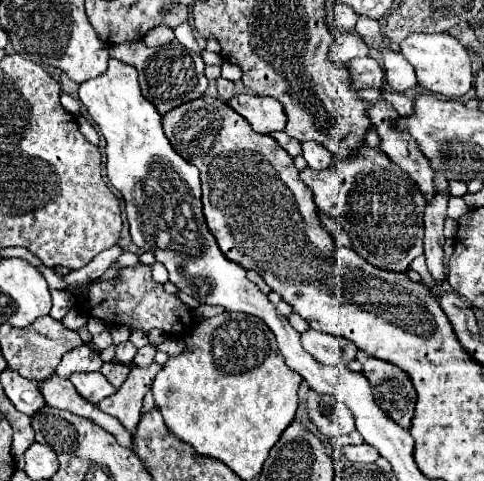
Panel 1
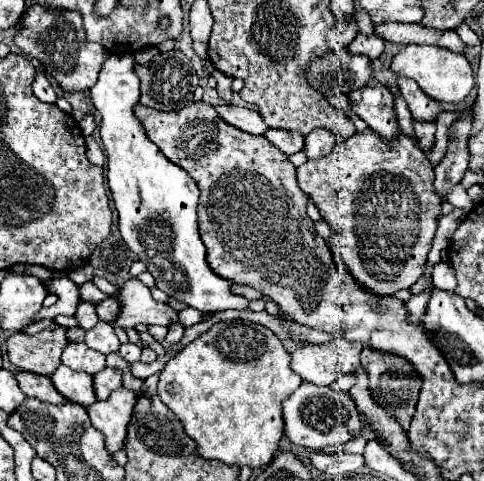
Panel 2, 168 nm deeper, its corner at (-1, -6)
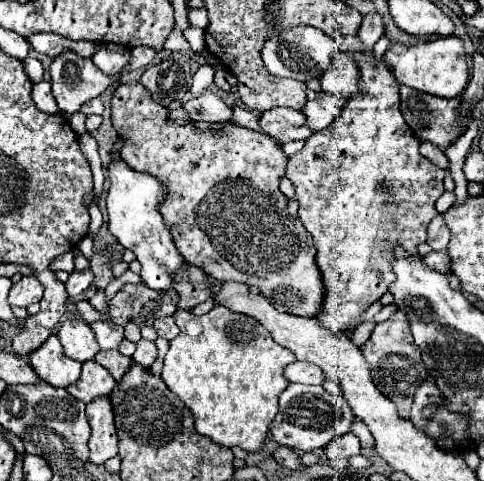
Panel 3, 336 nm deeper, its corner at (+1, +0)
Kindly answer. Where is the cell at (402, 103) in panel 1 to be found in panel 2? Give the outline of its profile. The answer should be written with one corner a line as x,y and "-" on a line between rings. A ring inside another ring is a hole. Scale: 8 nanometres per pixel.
414,120
414,132
416,132
418,144
422,146
422,152
430,152
432,146
434,146
436,124
434,122
416,122

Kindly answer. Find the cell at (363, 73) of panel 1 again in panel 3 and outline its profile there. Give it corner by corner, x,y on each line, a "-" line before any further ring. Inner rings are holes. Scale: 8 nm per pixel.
296,26
292,30
288,30
286,34
278,36
278,38
270,38
266,40
266,48
262,48
262,60
268,68
270,74
274,76
284,76
284,78
294,78
300,82
310,82
310,80
318,80
330,66
330,62
336,56
336,48
340,44
326,36
324,32
310,28
310,26

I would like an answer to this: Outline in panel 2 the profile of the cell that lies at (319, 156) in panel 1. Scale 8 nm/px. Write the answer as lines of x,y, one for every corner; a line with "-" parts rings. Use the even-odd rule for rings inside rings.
314,128
306,136
304,152
308,154
308,158
322,158
332,152
336,142
338,142
336,136
332,136
332,132
328,132
328,128

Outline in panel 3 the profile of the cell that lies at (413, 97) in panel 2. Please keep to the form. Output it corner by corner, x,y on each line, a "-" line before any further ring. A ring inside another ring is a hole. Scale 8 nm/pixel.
400,86
400,100
402,100
402,104
400,104
402,116
404,116
406,124
414,130
414,134
420,140
434,142
442,150
448,148
460,134
464,134
464,130
468,126
466,118
462,118
462,122
458,122
458,102
460,102
460,98
446,100
446,98
422,94
422,92
418,92
410,86

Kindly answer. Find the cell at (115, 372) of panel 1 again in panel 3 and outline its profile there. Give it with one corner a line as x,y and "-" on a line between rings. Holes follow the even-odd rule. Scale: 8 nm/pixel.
90,360
90,362
82,364
82,374
74,386
68,386
68,392
74,398
88,404
98,396
108,396
114,386
116,386
116,382
114,382
112,374
98,362

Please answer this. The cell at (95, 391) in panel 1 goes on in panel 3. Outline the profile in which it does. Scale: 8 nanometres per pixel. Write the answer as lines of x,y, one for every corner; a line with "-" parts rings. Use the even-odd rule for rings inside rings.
54,334
40,346
40,350
30,354
30,366
36,370
42,382
56,388
68,388
70,384
74,384
82,370
80,362
66,358

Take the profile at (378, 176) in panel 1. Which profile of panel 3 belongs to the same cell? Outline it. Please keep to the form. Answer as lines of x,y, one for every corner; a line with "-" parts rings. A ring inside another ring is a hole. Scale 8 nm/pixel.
362,54
356,56
356,62
362,74
364,94
344,102
342,114
334,120
334,126
322,134
312,134
306,146
288,160
286,168
286,178
296,186
296,198
300,202
298,218
314,236
318,266
322,268
328,288
328,302
316,320
328,330
346,336
350,336
360,322
360,314
394,282
394,248
400,246
410,256
416,256
418,244
426,242
428,224
438,216
434,204
444,192
442,180
446,176
444,170
434,166
428,158
422,158
418,150
420,140
400,114
398,82
386,72
386,64

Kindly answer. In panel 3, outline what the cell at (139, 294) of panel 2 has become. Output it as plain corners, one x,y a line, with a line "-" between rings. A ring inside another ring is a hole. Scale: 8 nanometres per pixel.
214,306
204,316
194,316
186,310
176,310
172,316
180,328
180,334
170,342
170,350
164,358
162,380
170,392
190,408
196,432
228,448
238,446
246,452
260,450
266,442
270,430
268,426
278,414
278,396
288,386
284,366
296,360
294,354
290,354
290,350
284,346
278,346
256,318
232,312
226,306

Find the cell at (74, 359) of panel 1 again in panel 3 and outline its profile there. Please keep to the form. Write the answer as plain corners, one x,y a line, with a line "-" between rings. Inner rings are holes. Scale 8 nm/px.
66,320
58,330
58,340
68,358
78,362
94,360
98,354
98,344
94,342
94,334
90,326
82,320

